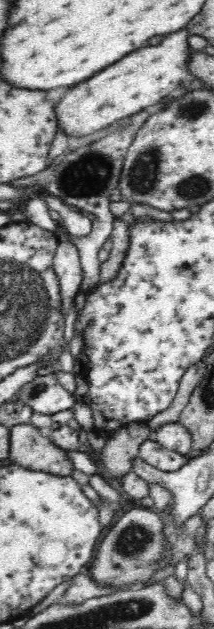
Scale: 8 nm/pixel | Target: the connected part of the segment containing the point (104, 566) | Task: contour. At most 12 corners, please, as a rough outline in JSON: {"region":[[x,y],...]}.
{"region":[[137,507],[101,538],[91,579],[141,583],[159,569],[162,513]]}

